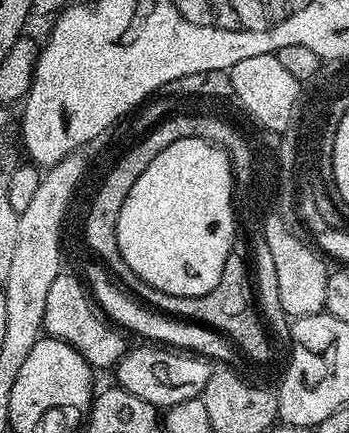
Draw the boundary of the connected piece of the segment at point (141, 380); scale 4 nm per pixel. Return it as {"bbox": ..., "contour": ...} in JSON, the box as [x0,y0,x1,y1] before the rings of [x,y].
{"bbox":[117,343,212,411],"contour":[[[142,343],[139,349],[131,348],[119,359],[117,388],[127,389],[132,395],[144,399],[148,404],[165,411],[176,403],[184,403],[206,392],[206,384],[212,372],[209,360],[186,351],[175,351],[170,347],[159,347],[154,343]]]}

